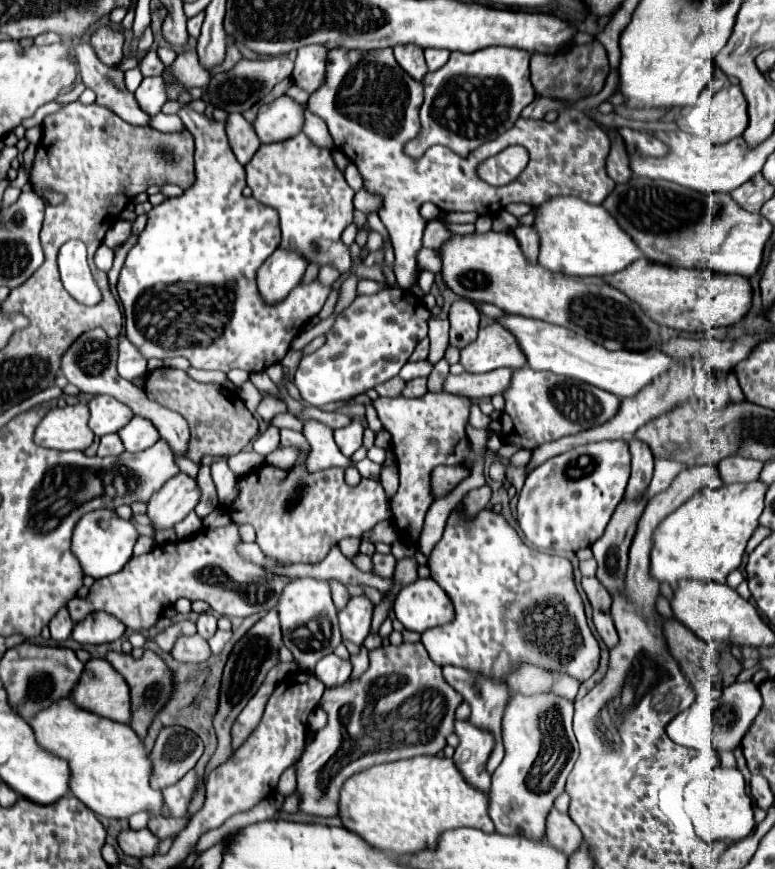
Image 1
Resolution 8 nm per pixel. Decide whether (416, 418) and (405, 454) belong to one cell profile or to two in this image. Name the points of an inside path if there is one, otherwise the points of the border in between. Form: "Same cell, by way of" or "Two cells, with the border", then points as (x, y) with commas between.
Same cell, by way of (418, 435)

